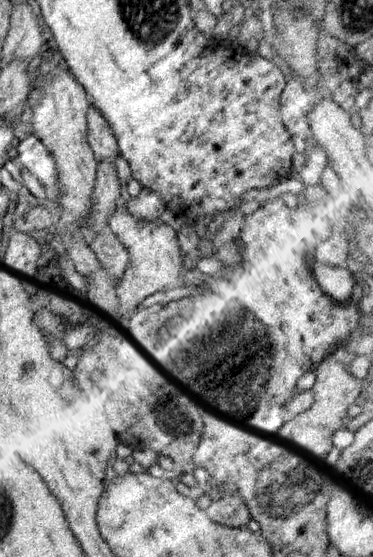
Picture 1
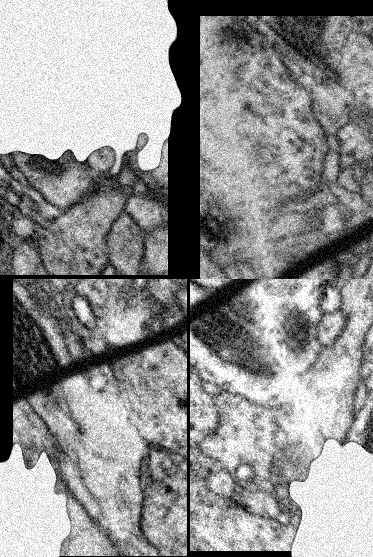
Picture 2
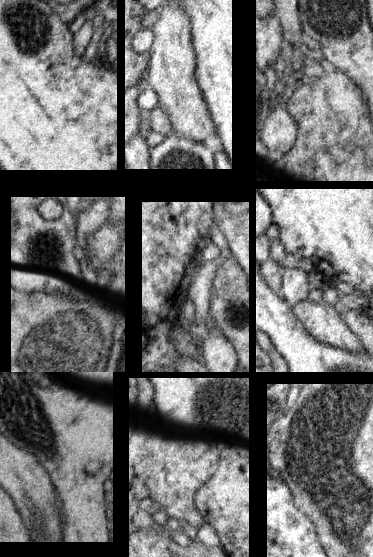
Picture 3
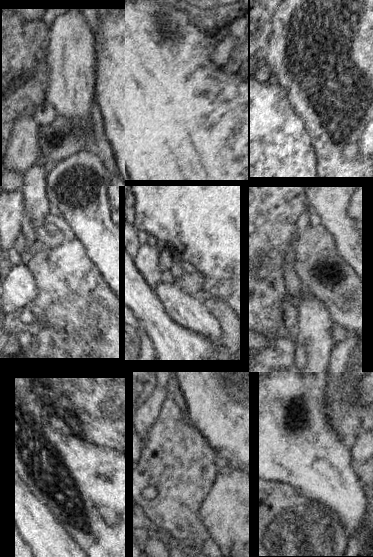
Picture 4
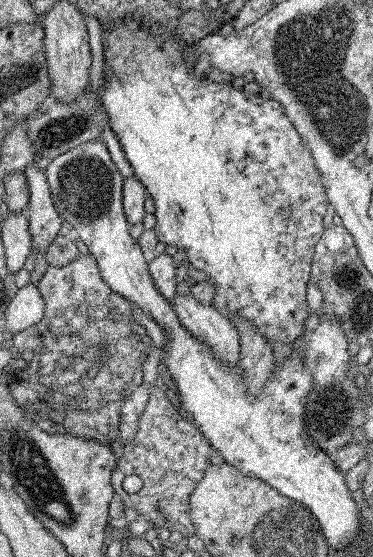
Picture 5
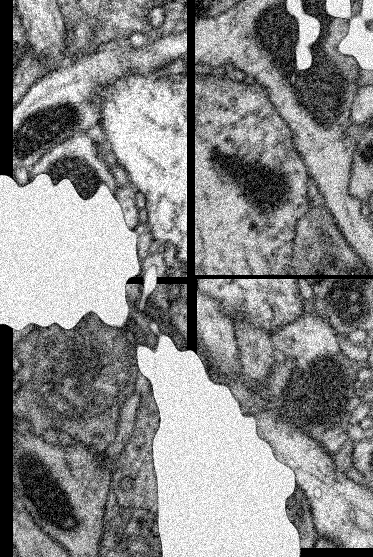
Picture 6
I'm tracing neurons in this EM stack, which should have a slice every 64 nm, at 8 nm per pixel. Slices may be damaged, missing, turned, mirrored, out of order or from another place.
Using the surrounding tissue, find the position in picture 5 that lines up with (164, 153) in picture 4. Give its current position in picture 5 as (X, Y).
(172, 158)

